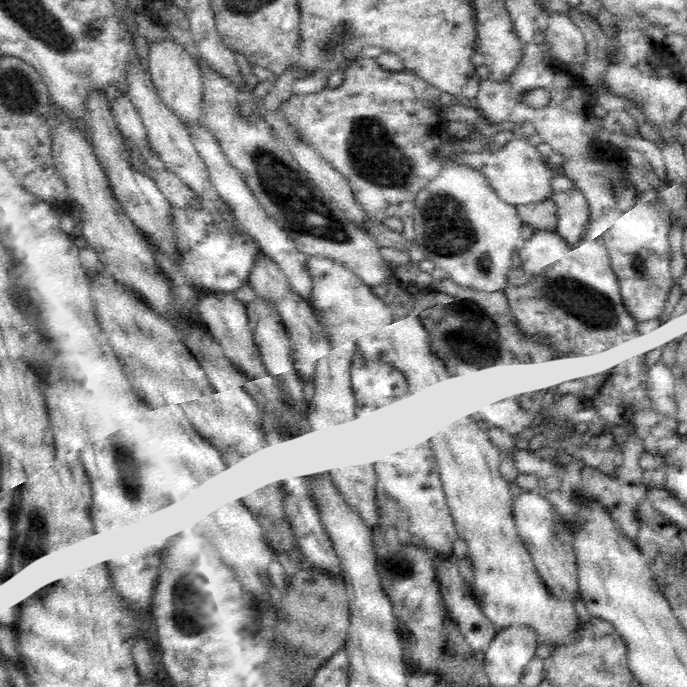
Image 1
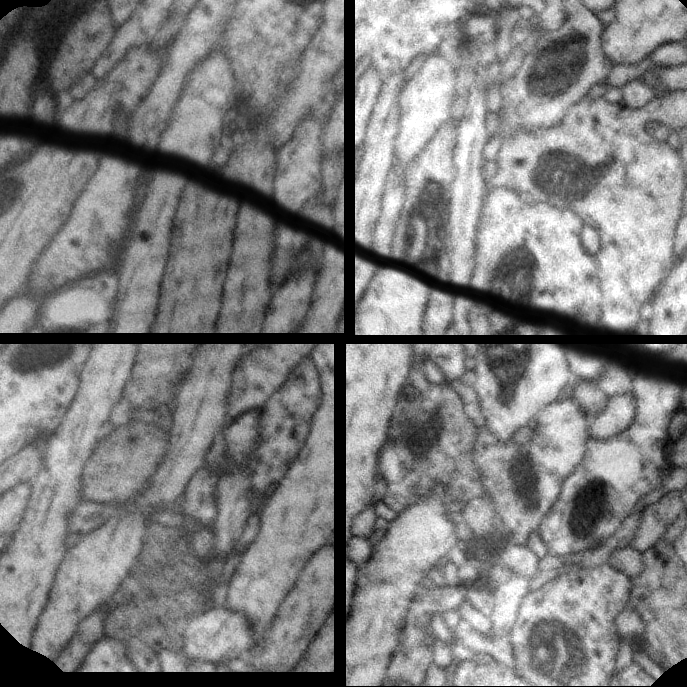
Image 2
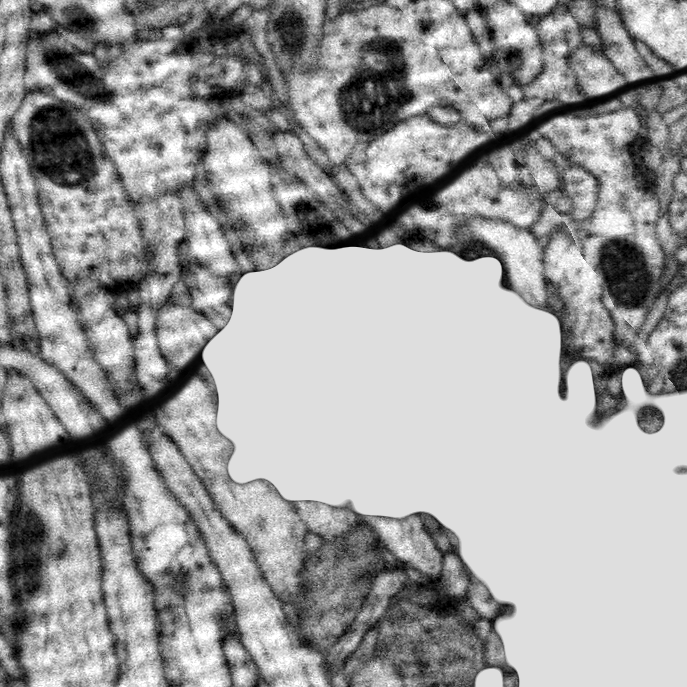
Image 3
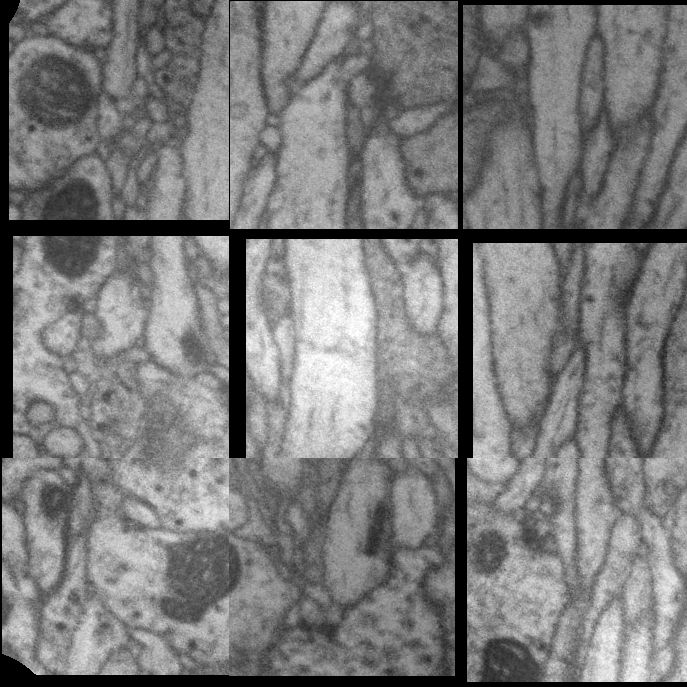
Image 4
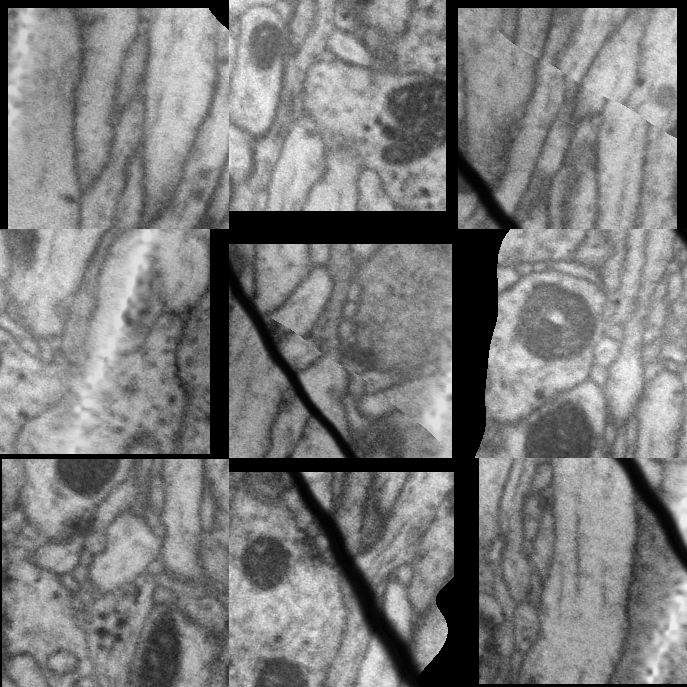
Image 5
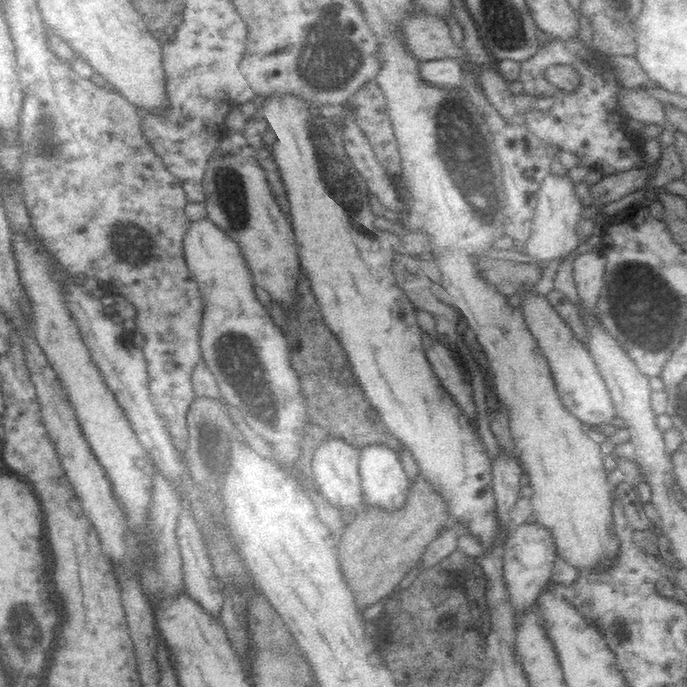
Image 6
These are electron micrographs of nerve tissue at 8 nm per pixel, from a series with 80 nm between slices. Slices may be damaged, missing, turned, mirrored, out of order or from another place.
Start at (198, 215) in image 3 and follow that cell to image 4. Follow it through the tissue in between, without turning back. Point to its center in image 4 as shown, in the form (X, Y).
(413, 515)

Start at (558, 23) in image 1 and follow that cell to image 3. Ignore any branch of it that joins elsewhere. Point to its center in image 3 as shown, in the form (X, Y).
(598, 78)

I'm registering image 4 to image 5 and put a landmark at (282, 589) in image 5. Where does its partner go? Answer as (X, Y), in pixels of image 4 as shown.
(506, 574)

